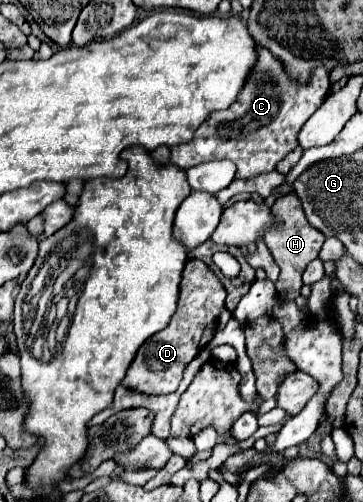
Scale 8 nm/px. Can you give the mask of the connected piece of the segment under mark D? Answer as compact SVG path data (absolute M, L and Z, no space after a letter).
M190 259L182 273L178 309L170 325L158 331L156 335L152 335L138 349L138 355L134 363L130 365L122 385L140 393L148 393L148 395L176 391L182 381L182 373L186 365L194 359L194 355L198 355L198 351L202 351L202 347L206 347L212 341L216 333L218 315L224 309L224 301L226 301L226 289L220 283L220 279L214 275L214 271L206 263Z

